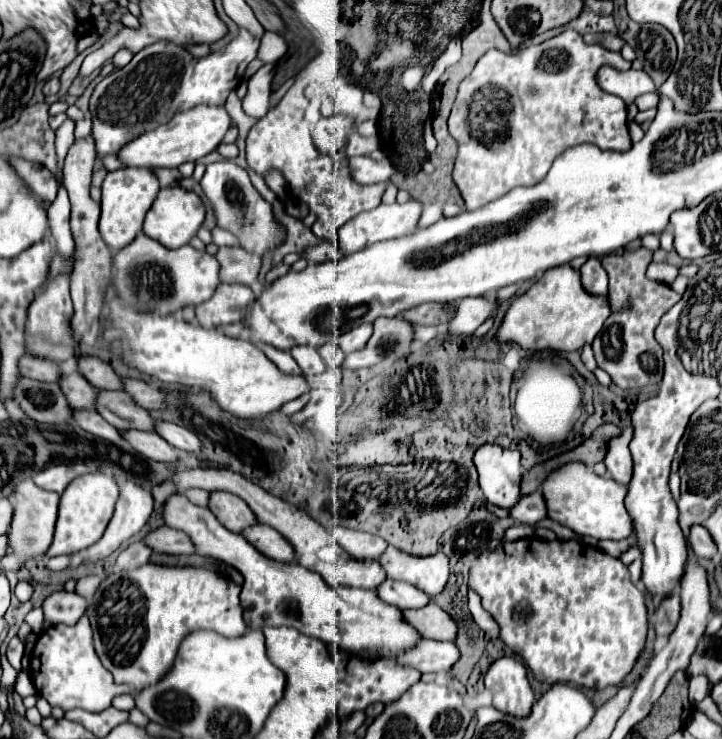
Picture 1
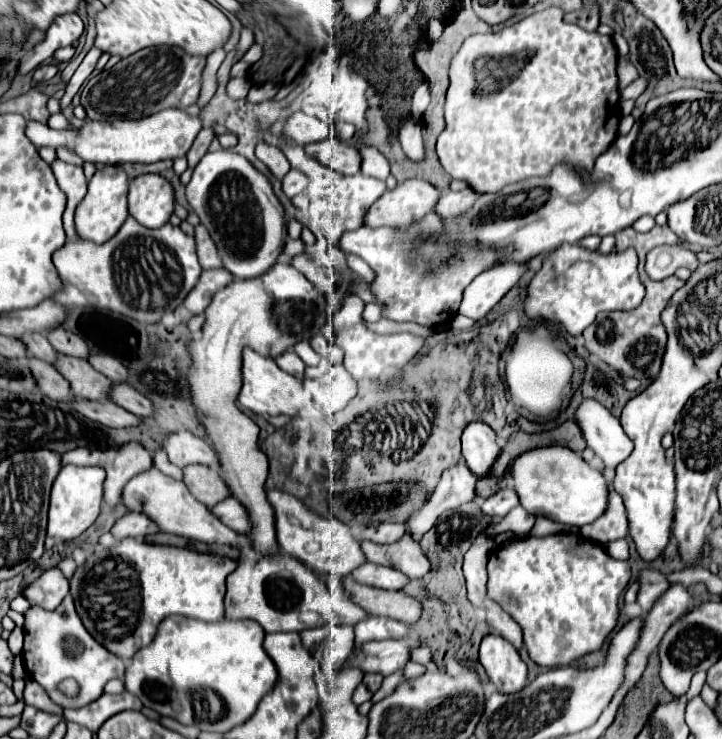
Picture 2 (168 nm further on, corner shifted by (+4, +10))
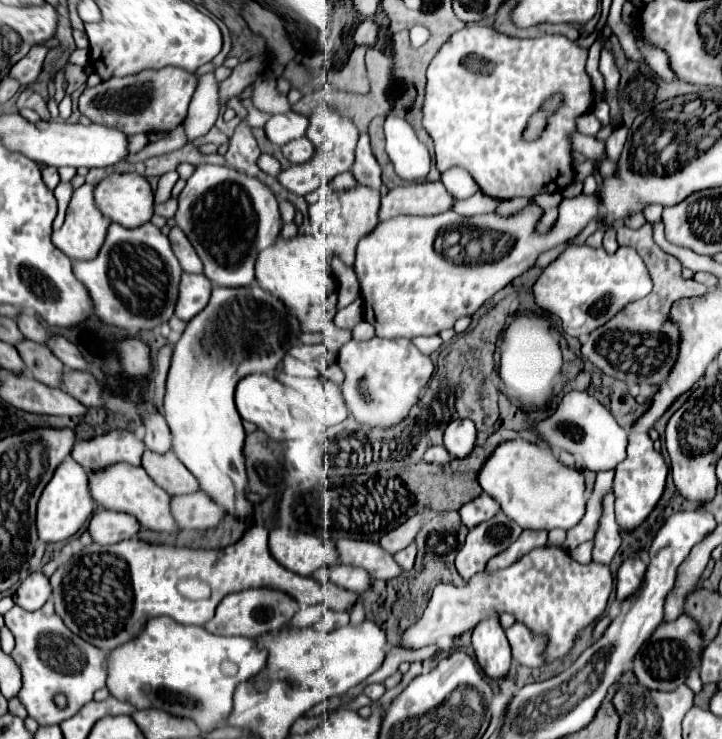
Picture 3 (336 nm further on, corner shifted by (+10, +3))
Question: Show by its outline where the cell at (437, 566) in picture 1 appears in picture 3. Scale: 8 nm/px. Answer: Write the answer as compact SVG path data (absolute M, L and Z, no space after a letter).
M339 538L339 540L335 540L335 548L337 548L339 560L343 564L359 566L359 568L367 570L373 578L391 580L401 574L399 564L379 544L365 542L365 540Z

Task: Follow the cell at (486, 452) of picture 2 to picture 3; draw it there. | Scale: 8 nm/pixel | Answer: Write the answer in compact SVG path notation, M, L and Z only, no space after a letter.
M469 418L451 420L443 432L443 444L451 456L467 456L475 444L475 424Z

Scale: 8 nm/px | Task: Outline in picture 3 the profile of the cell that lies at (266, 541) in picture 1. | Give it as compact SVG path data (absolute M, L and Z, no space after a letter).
M197 490L191 494L171 496L171 514L179 528L207 530L221 522L223 510L203 490Z

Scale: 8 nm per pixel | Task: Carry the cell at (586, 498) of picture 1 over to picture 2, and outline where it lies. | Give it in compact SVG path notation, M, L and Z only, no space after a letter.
M567 447L533 449L531 453L517 457L513 465L513 487L519 491L521 505L529 513L571 527L593 523L607 511L609 505L605 475L599 469L593 469L579 453Z

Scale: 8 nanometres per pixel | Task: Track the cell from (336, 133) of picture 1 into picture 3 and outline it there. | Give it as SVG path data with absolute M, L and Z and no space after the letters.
M289 110L283 114L273 114L265 124L265 134L273 144L283 146L289 140L305 136L307 124L307 116Z

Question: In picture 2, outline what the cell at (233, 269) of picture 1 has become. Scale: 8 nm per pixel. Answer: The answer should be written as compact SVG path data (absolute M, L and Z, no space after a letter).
M203 225L195 227L195 241L197 241L197 253L199 253L199 261L203 265L203 270L224 268L223 261L217 253L217 245Z

